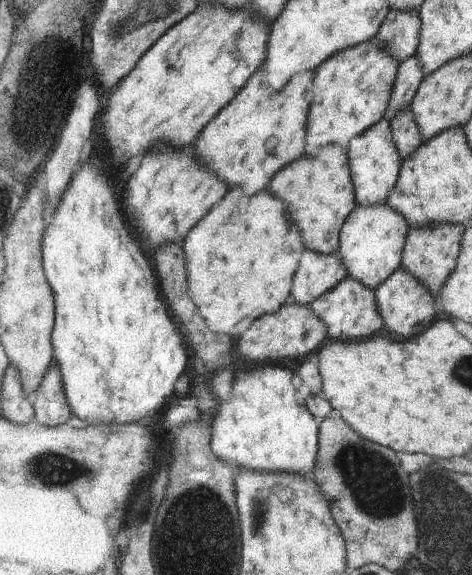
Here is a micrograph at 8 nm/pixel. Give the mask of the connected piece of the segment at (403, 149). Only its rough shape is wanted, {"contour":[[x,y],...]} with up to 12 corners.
{"contour":[[409,108],[390,122],[399,158],[405,163],[423,143]]}

